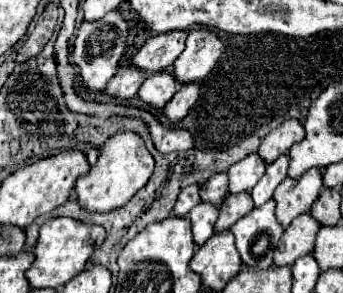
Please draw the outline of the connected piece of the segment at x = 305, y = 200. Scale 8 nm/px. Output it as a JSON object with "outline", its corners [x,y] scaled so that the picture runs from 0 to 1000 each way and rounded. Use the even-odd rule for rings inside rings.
{"outline":[[[927,570],[898,577],[880,604],[834,604],[799,652],[805,741],[828,775],[845,768],[857,741],[892,727],[939,652],[939,584]]]}

